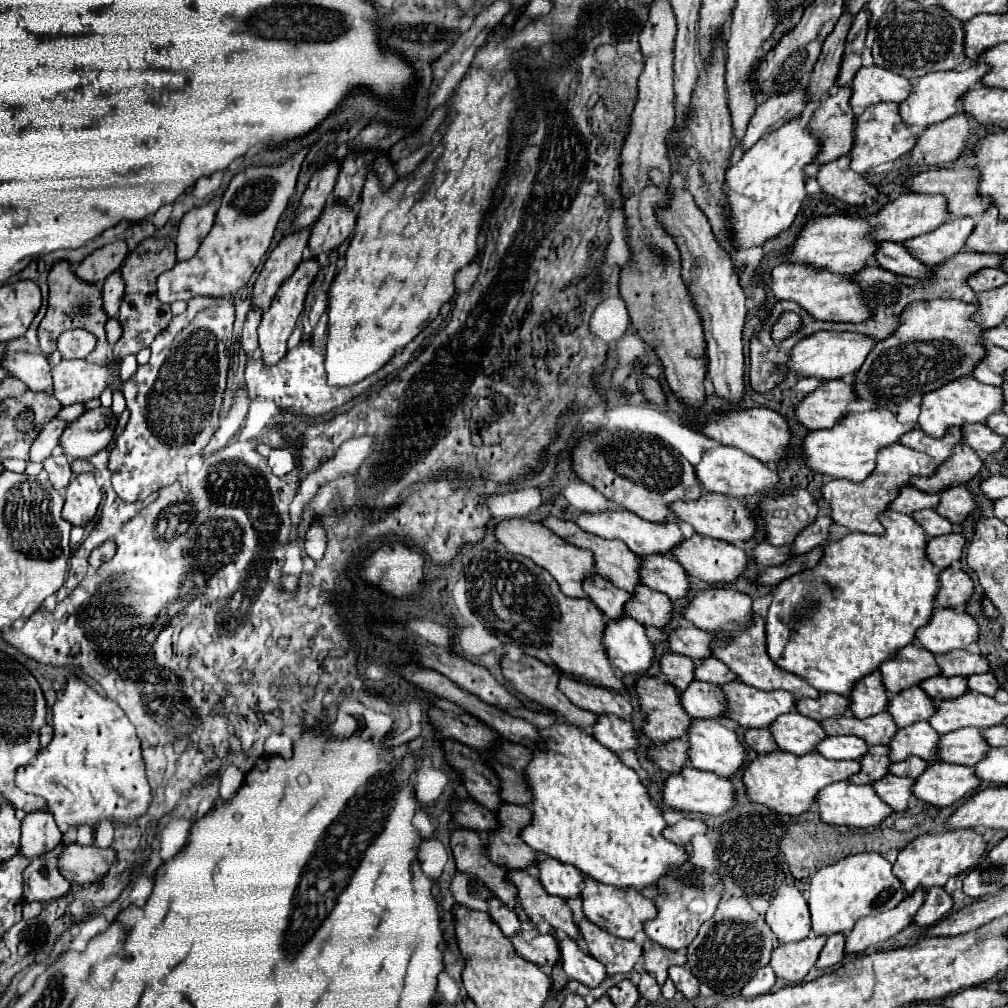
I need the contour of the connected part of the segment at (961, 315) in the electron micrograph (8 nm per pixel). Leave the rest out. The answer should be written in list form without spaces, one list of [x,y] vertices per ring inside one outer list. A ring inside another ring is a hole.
[[[934,299],[930,303],[910,303],[910,307],[902,311],[902,319],[894,335],[888,335],[886,339],[878,341],[874,349],[870,351],[870,357],[866,357],[862,367],[854,373],[856,397],[866,399],[866,401],[874,399],[878,407],[892,407],[914,395],[924,395],[958,377],[970,375],[974,365],[984,357],[984,349],[982,349],[984,343],[980,339],[982,329],[970,321],[974,311],[976,311],[974,303],[962,303],[956,299],[946,299],[946,301]]]

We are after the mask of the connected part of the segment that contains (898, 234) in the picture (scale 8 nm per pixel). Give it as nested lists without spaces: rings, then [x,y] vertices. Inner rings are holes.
[[[904,193],[896,201],[886,203],[880,211],[876,211],[870,219],[874,227],[878,227],[878,241],[906,241],[910,237],[924,235],[948,219],[946,201],[942,195],[910,195]]]

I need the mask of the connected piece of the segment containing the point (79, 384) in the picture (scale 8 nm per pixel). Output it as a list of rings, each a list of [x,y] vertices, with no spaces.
[[[60,361],[52,371],[53,396],[62,405],[86,403],[100,395],[106,383],[116,387],[120,379],[112,379],[108,367],[92,365],[88,361]]]

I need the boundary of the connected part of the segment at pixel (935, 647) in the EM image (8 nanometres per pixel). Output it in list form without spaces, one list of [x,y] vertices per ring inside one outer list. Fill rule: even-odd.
[[[942,607],[934,609],[934,615],[930,615],[930,623],[918,629],[916,635],[918,645],[934,651],[934,655],[948,653],[952,649],[966,649],[976,639],[978,625],[970,615]]]

